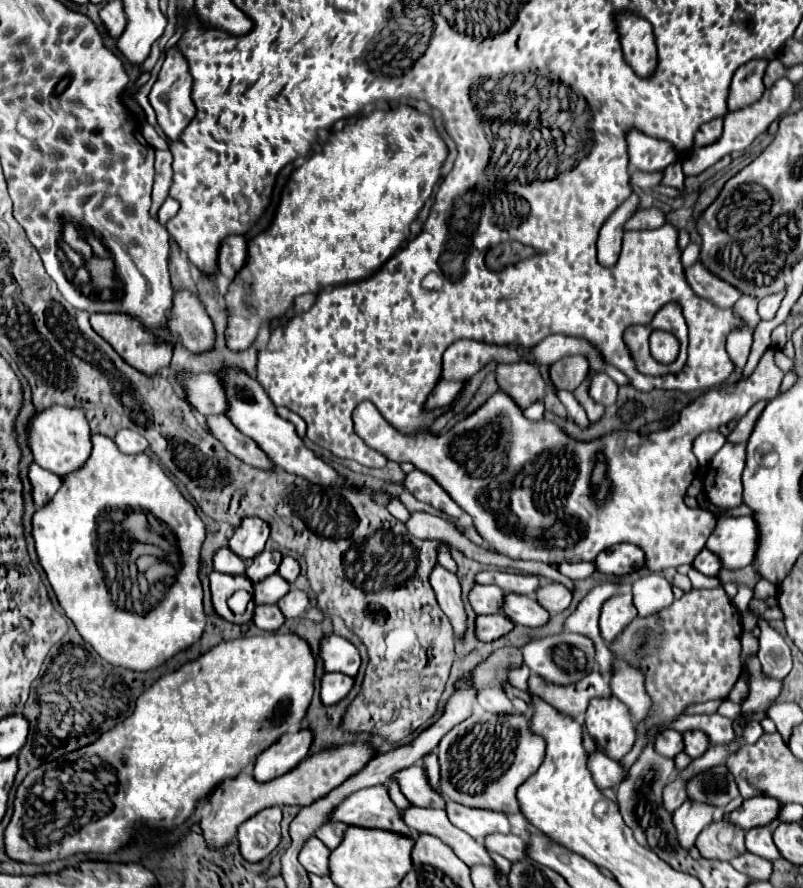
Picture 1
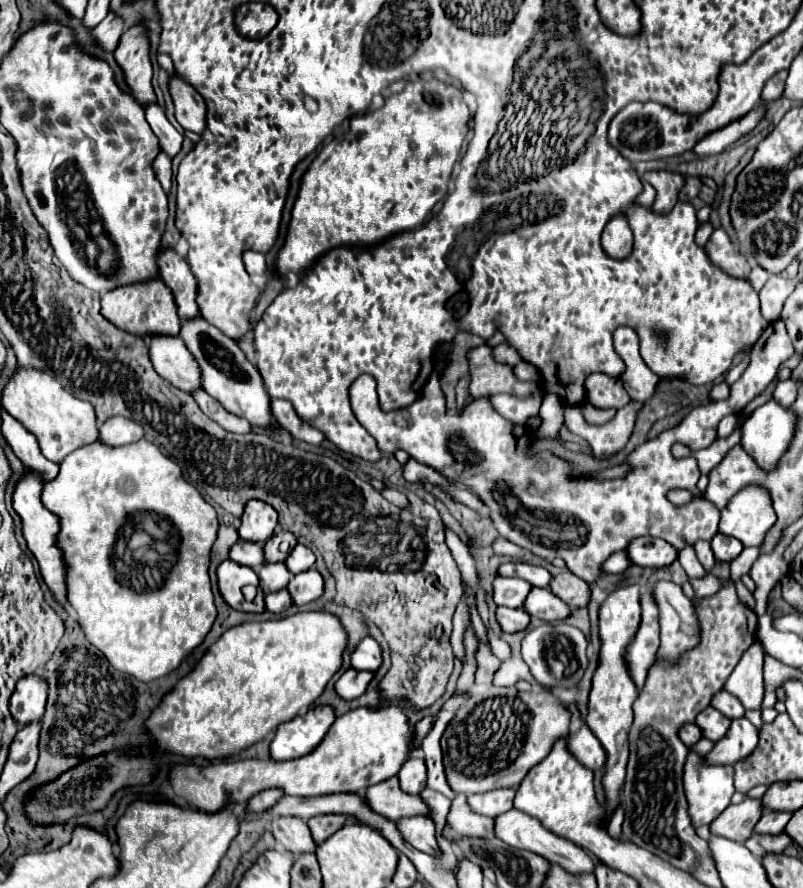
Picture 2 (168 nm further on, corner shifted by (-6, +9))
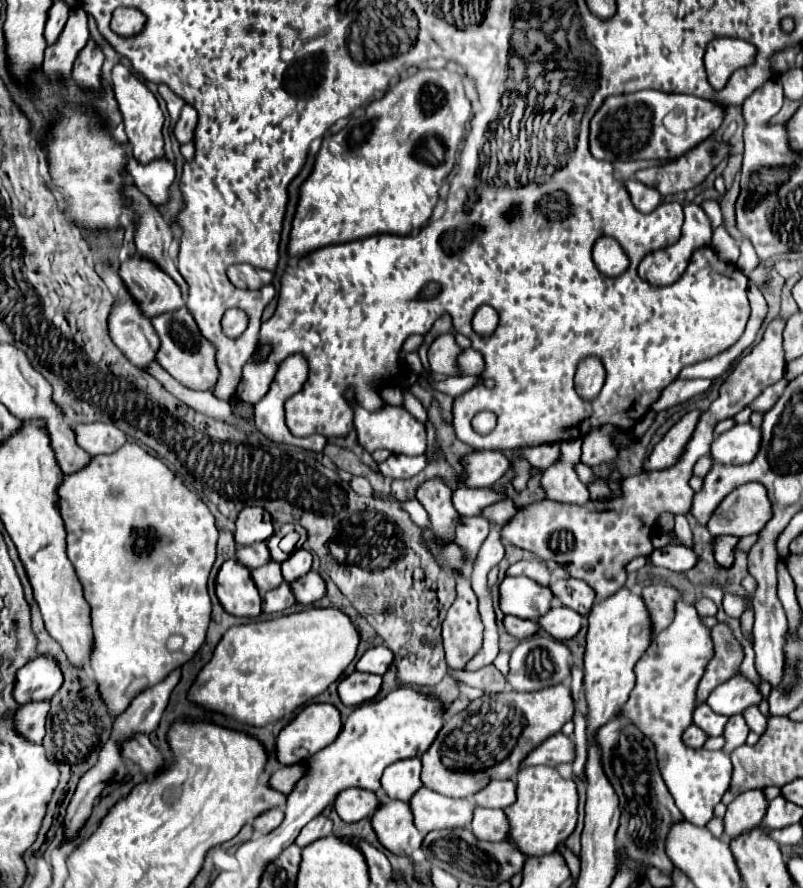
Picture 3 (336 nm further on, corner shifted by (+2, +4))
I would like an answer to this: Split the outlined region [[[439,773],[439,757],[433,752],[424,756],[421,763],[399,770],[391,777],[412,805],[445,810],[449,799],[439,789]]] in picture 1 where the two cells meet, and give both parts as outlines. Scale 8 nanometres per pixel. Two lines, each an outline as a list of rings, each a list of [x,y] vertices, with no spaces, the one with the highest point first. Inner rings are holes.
[[[436,752],[428,753],[422,758],[421,763],[423,763],[423,767],[426,769],[426,775],[433,784],[433,787],[439,789],[440,768],[438,754]]]
[[[423,763],[408,766],[392,774],[391,777],[396,780],[402,794],[414,806],[445,810],[448,805],[449,799],[429,781]]]

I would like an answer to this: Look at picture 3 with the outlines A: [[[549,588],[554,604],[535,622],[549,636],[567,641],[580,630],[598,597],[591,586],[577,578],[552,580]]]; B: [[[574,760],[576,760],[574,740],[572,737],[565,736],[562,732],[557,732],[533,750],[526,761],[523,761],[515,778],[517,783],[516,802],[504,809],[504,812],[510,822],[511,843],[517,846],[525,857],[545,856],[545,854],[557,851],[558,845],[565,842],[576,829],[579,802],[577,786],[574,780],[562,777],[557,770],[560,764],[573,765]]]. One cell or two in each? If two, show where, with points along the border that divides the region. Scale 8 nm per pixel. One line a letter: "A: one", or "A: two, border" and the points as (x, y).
A: two, border (554, 604), (569, 607), (584, 619)
B: two, border (522, 767), (542, 764), (556, 769)

